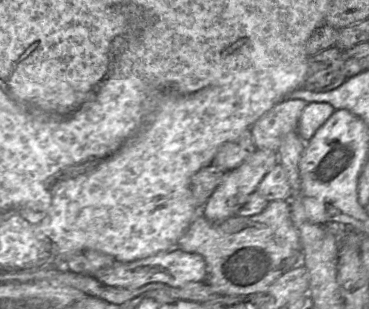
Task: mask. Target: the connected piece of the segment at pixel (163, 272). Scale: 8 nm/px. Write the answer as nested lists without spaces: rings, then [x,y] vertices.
[[[173,248],[167,252],[161,252],[133,262],[115,261],[111,267],[100,269],[94,277],[105,285],[126,289],[137,289],[149,283],[163,283],[170,287],[179,288],[190,282],[204,282],[206,279],[206,262],[199,254]]]

